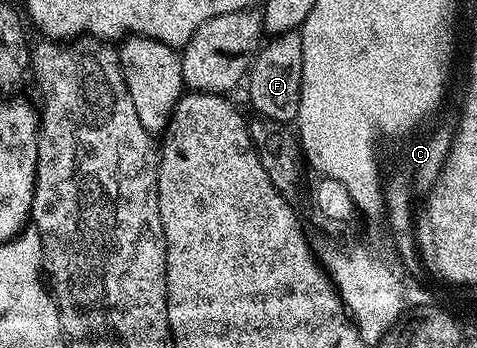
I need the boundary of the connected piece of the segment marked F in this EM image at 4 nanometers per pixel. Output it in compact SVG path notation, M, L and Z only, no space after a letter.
M298 31L272 35L255 53L245 77L247 100L258 115L290 125L298 117L303 85L303 37Z

